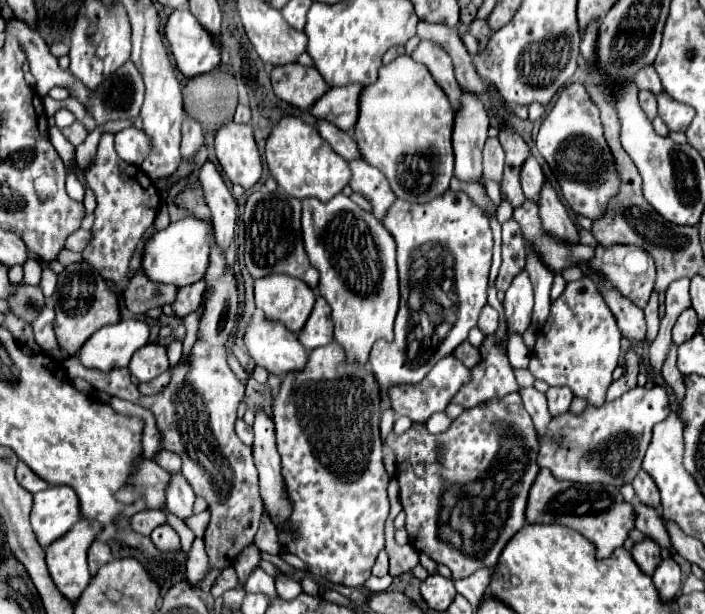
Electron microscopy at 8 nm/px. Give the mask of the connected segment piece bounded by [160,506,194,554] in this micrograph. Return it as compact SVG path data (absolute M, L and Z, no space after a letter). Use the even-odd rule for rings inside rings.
M162 506L162 508L160 508L160 512L164 512L164 514L166 514L168 524L170 524L170 526L174 526L174 528L178 530L178 536L180 536L180 540L182 540L182 550L184 550L184 554L188 554L188 550L190 550L190 546L192 546L192 540L194 540L192 530L190 530L184 522L180 522L180 518L174 518L172 514L168 514L166 506Z

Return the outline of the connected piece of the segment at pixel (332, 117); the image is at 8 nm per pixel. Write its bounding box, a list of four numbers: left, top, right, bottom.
[312,86,364,130]

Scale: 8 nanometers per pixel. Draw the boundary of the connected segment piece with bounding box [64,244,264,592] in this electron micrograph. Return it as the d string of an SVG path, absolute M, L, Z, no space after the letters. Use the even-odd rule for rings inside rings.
M212 244L206 282L210 296L206 300L206 310L200 320L198 340L192 348L190 362L180 362L176 368L172 368L172 380L164 392L156 396L140 394L138 388L130 382L128 368L100 374L100 370L88 370L82 366L76 356L64 362L70 378L84 378L96 390L148 408L156 418L162 448L182 458L184 478L192 486L194 494L206 500L210 512L210 522L204 532L210 570L202 580L194 582L194 588L202 592L210 592L222 570L232 566L234 558L244 550L244 546L254 542L254 534L264 512L262 498L258 494L258 472L252 462L252 448L246 446L234 432L236 410L244 396L246 384L238 380L236 374L228 368L224 344L236 326L234 320L238 314L238 290L234 272L226 268L224 254L220 254L216 244Z

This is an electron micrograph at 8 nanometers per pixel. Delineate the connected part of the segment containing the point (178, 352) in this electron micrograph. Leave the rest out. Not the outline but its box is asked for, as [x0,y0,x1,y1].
[168,340,182,366]

